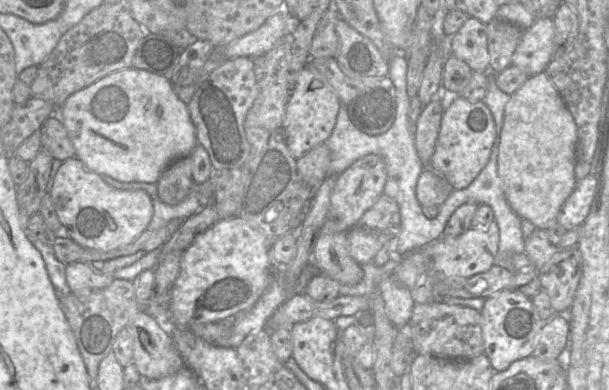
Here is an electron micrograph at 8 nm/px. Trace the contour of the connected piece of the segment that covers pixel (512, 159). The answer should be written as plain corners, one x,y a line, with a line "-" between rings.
544,72
528,77
504,108
503,126
498,145
498,175
505,187
506,199
513,211
530,221
536,229
547,230
577,185
575,159
577,126
556,87

